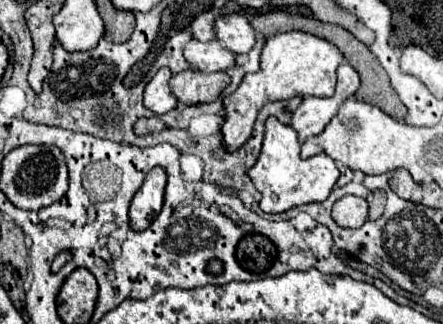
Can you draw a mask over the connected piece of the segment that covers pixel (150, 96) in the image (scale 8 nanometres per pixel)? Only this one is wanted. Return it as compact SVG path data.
M164 67L152 77L152 81L144 89L144 107L154 111L156 115L164 115L178 105L176 97L170 93L170 87L168 87L170 77L172 77L170 69Z

